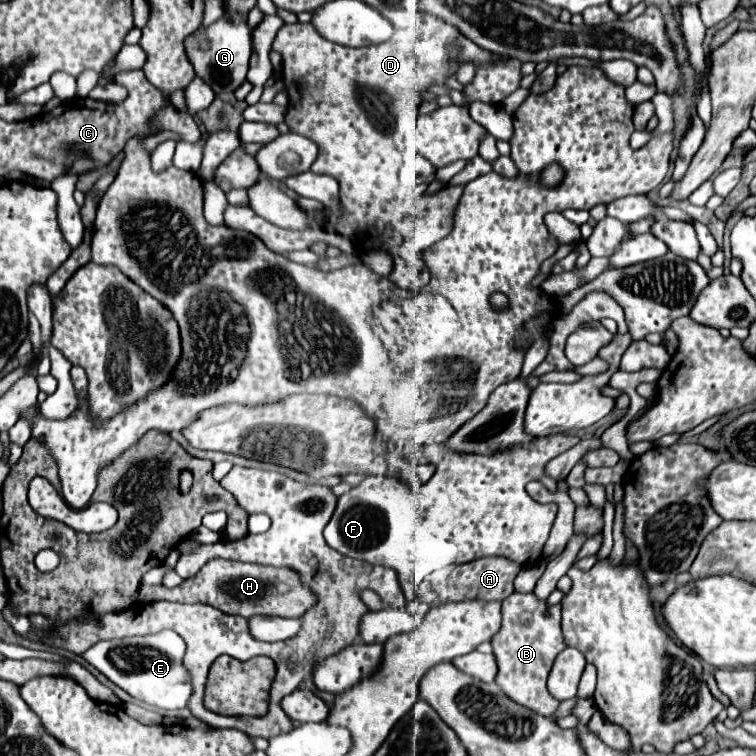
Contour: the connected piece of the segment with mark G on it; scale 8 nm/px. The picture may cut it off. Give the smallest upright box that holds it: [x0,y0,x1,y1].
[185,18,251,94]

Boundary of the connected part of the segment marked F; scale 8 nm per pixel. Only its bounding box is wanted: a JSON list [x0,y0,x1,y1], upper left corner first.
[325,476,433,602]

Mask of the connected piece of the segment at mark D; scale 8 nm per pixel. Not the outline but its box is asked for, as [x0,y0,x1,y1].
[273,12,501,292]

